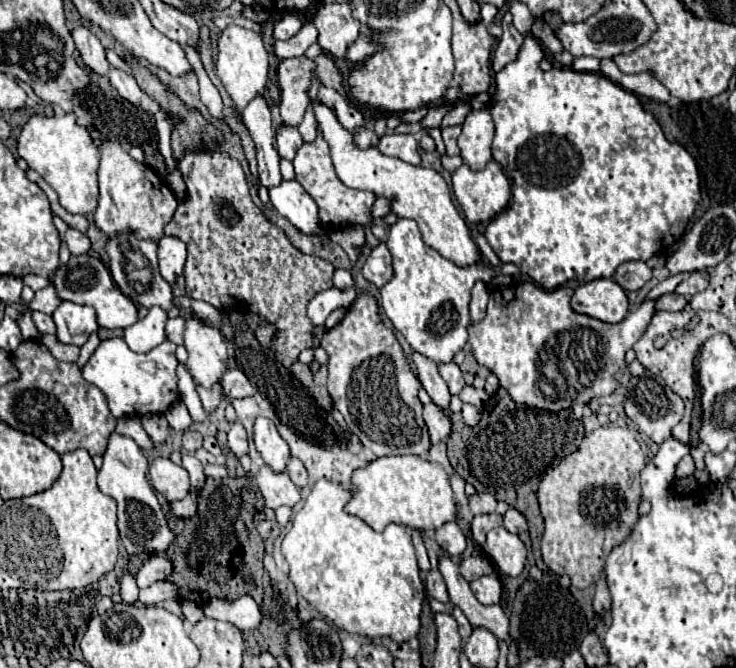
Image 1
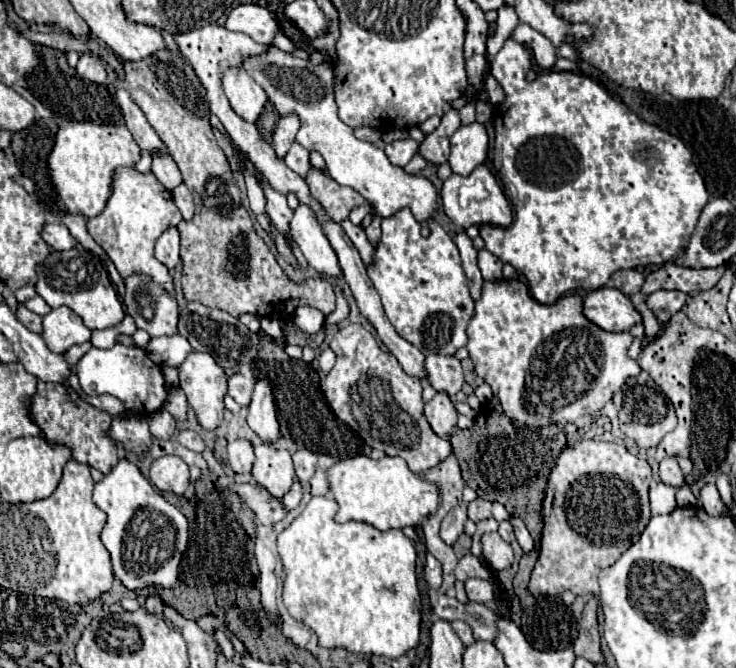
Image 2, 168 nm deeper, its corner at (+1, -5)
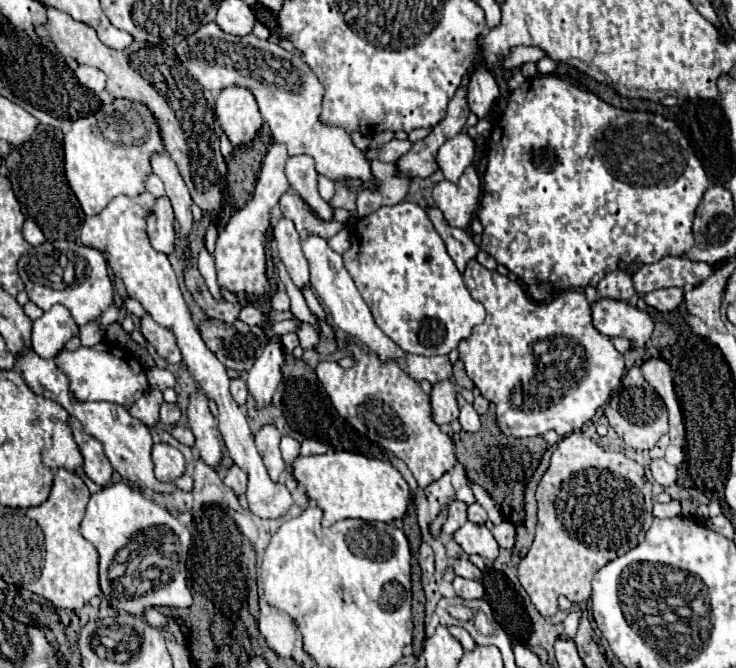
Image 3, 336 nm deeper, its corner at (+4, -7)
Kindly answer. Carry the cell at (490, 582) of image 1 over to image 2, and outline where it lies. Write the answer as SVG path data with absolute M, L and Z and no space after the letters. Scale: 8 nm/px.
M467 579L465 581L465 591L467 591L469 601L489 603L493 599L493 585L485 579Z

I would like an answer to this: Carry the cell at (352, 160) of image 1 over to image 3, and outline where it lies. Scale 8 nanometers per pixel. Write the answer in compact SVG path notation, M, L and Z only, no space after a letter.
M216 23L202 25L194 35L186 37L176 45L176 53L190 75L208 91L220 91L228 85L248 87L272 131L272 139L276 143L284 143L288 147L288 155L310 155L316 161L316 171L336 183L360 179L362 189L374 191L378 187L370 161L364 151L352 143L350 135L342 127L320 123L324 85L298 55L284 51L278 43L262 41L256 35L228 35Z

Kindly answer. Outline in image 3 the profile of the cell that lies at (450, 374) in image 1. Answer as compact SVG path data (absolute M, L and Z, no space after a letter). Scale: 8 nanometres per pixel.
M408 355L406 359L408 373L416 381L430 381L432 385L440 381L454 381L452 363L448 357L424 357L424 355Z

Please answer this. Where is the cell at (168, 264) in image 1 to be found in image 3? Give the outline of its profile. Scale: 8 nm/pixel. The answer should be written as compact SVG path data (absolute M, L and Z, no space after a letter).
M160 197L156 201L154 213L148 217L148 237L156 251L164 255L174 253L174 211L168 197Z

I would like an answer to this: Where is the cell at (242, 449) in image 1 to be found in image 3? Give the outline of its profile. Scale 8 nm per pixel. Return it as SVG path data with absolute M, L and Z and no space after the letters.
M232 465L224 477L224 483L228 487L232 487L236 493L244 493L246 491L246 483L248 483L248 475L244 475L244 471L236 465Z

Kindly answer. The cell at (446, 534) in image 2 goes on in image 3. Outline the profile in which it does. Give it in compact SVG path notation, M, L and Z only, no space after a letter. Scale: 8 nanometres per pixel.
M452 501L450 507L448 507L448 517L446 517L446 523L442 527L442 533L446 535L452 535L452 531L458 531L468 519L466 519L466 503L462 501Z

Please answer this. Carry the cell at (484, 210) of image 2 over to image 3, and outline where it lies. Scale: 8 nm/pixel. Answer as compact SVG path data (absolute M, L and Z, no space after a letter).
M470 165L458 183L440 181L434 187L432 197L452 227L466 229L480 205L480 177L476 169Z

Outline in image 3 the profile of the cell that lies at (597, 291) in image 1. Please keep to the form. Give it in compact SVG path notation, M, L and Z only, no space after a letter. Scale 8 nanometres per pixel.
M598 299L596 303L592 303L592 325L608 337L626 337L632 341L632 347L644 347L654 331L654 323L650 319L650 315L646 311L640 311L632 305L628 305L626 301L618 301L618 299Z

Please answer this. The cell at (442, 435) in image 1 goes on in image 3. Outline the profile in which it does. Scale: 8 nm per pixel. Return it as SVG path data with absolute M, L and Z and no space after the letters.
M440 381L432 387L430 405L432 405L432 419L436 425L446 425L458 419L456 391L450 381Z

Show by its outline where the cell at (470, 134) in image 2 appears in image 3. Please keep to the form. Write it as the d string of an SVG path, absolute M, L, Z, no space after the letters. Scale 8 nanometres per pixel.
M460 133L440 147L436 161L444 177L456 183L464 173L464 169L474 161L474 153L476 153L476 147L472 137L468 133Z

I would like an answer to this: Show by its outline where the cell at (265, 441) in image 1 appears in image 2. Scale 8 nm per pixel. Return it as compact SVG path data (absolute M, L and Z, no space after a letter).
M257 379L255 383L253 399L249 403L247 423L263 441L275 441L279 437L275 399L267 379Z

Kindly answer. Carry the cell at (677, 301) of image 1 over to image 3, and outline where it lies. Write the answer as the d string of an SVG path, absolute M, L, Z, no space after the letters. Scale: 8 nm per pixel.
M678 287L658 289L658 291L652 291L644 297L644 301L658 311L674 311L682 303L682 299L684 299L684 291Z

